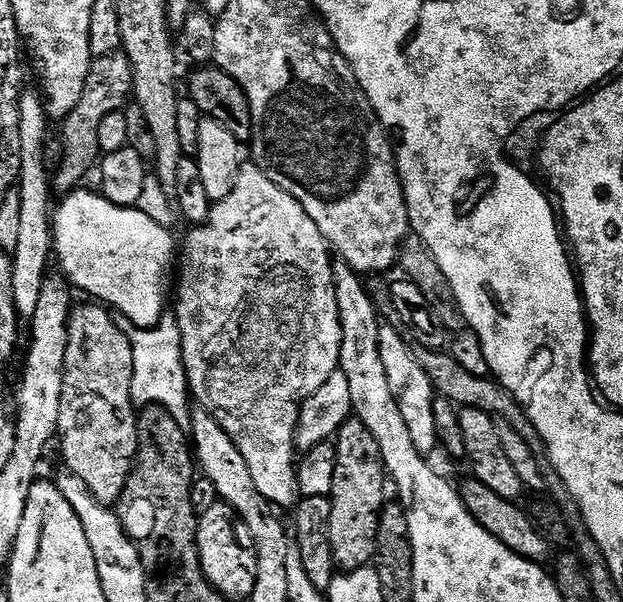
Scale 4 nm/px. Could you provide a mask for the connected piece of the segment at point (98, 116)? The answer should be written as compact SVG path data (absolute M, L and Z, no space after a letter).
M122 52L98 56L92 59L90 72L86 72L86 88L82 88L82 100L74 108L74 112L62 119L64 131L60 138L64 141L64 159L60 167L55 167L54 177L51 179L53 191L57 195L67 196L81 185L80 182L88 173L93 173L98 159L101 157L98 144L98 124L106 120L106 116L123 111L133 97L134 76L130 60Z

